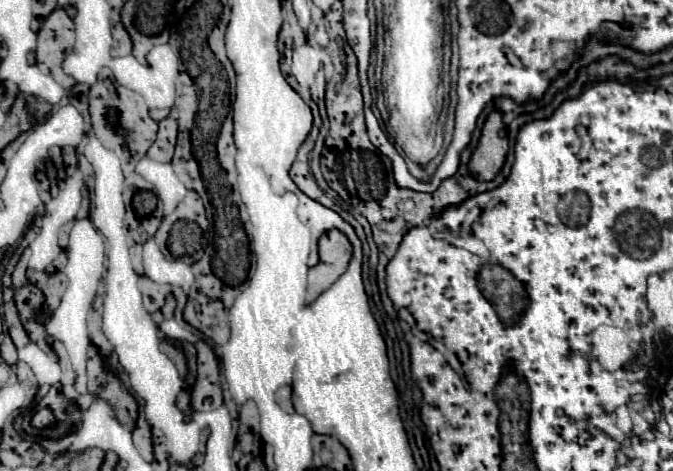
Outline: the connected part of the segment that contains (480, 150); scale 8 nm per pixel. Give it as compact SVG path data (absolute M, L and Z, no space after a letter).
M493 111L485 121L479 145L469 161L471 175L479 181L493 181L505 163L507 149L507 129L501 121L501 113Z

